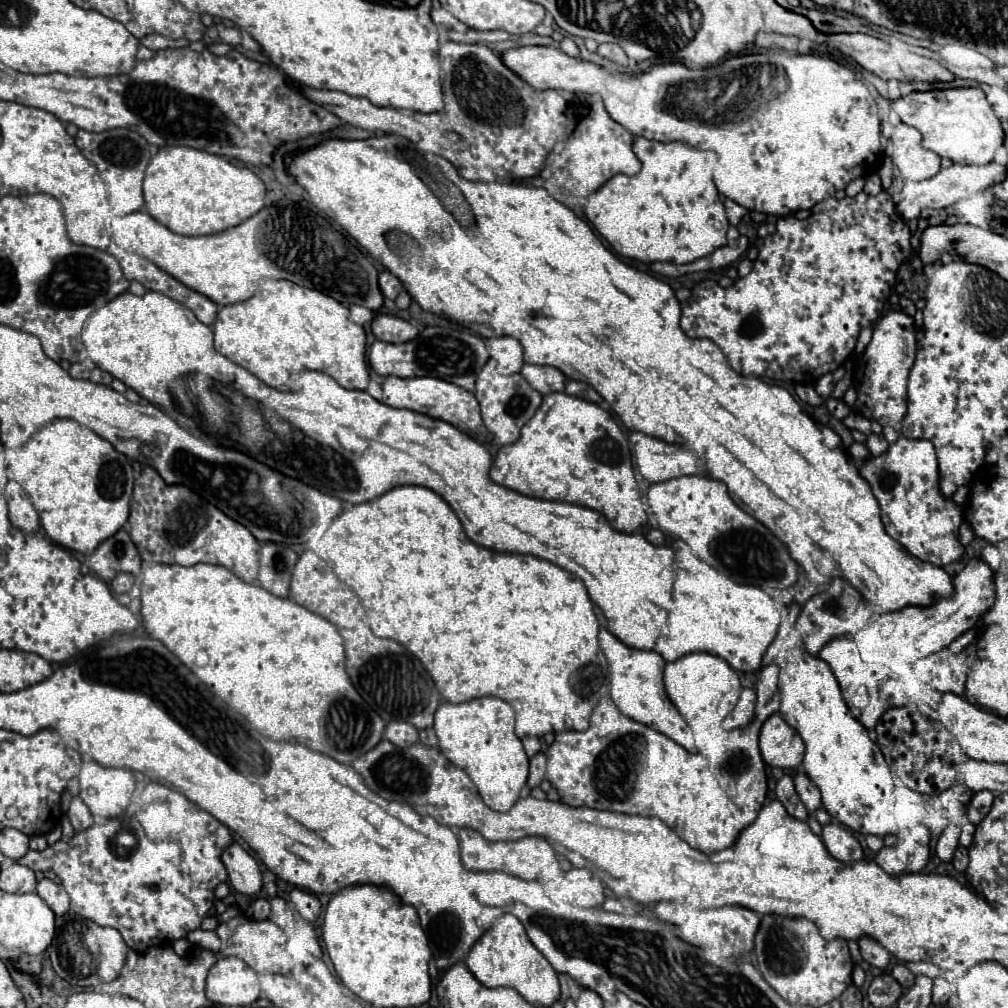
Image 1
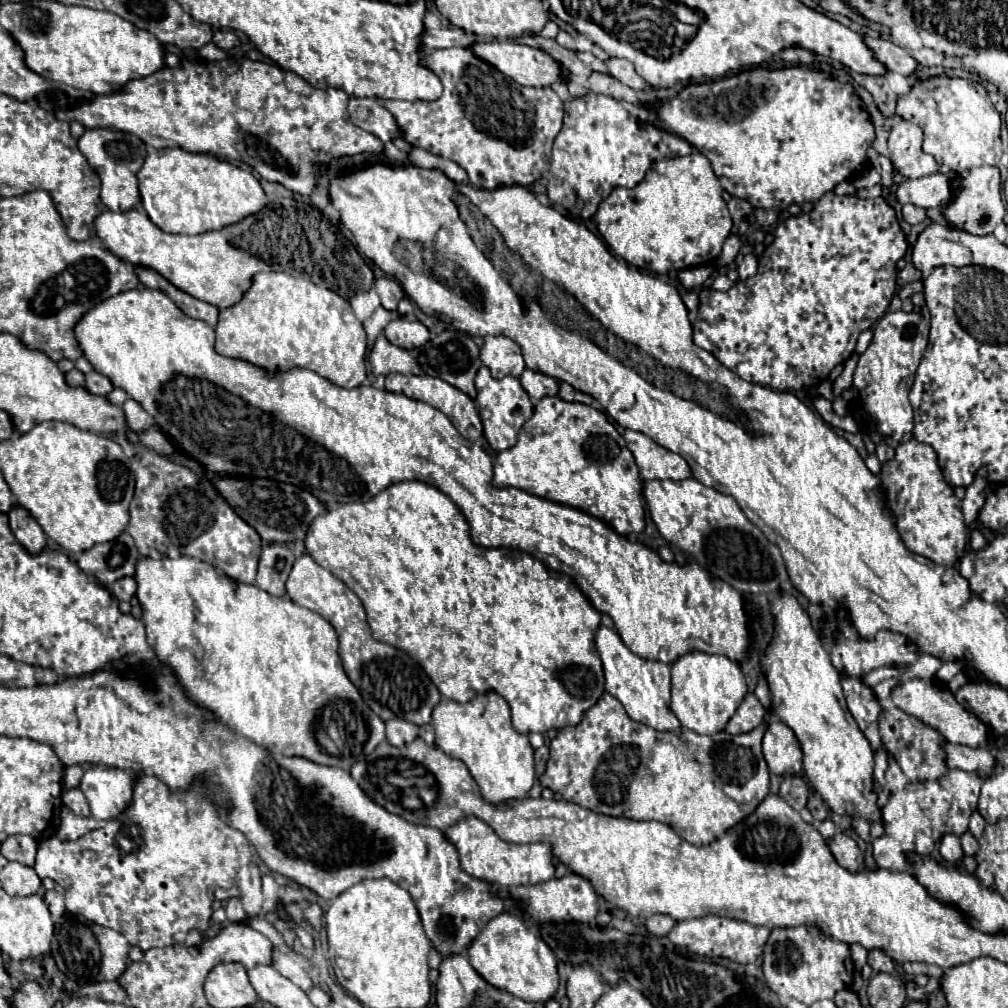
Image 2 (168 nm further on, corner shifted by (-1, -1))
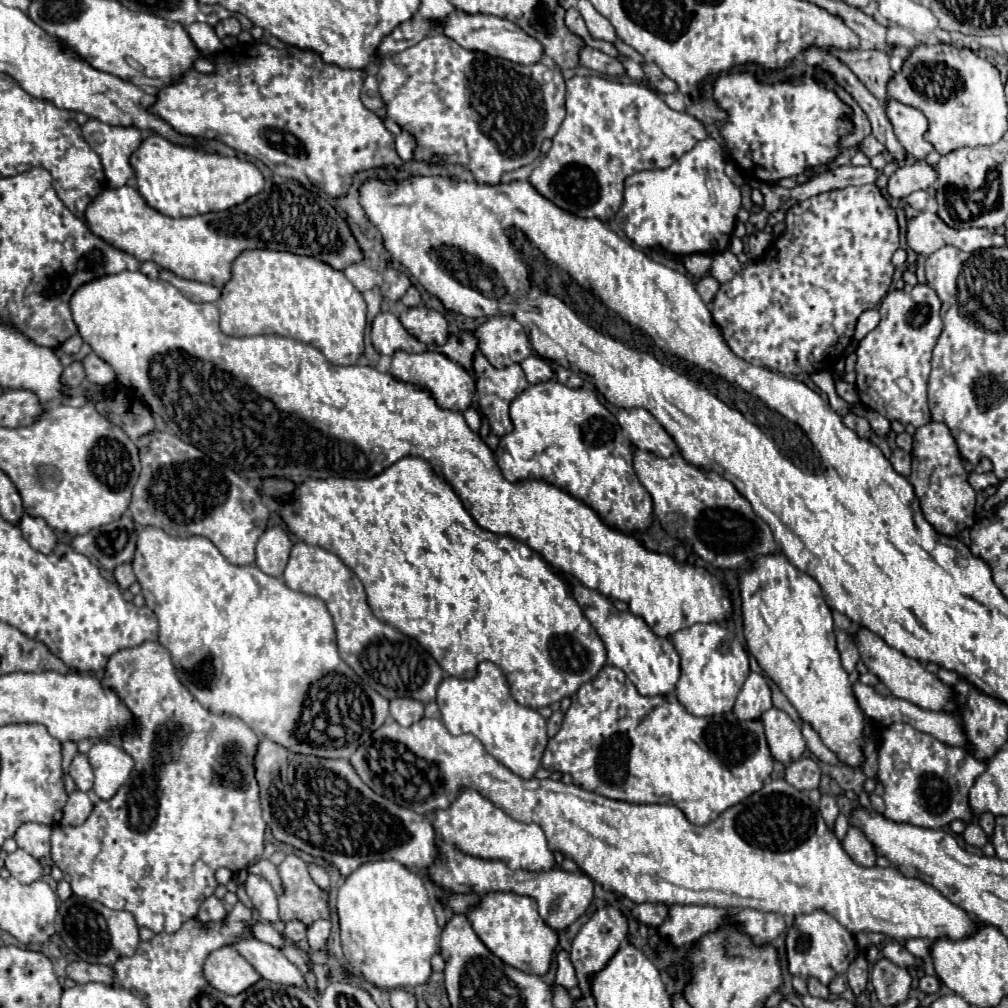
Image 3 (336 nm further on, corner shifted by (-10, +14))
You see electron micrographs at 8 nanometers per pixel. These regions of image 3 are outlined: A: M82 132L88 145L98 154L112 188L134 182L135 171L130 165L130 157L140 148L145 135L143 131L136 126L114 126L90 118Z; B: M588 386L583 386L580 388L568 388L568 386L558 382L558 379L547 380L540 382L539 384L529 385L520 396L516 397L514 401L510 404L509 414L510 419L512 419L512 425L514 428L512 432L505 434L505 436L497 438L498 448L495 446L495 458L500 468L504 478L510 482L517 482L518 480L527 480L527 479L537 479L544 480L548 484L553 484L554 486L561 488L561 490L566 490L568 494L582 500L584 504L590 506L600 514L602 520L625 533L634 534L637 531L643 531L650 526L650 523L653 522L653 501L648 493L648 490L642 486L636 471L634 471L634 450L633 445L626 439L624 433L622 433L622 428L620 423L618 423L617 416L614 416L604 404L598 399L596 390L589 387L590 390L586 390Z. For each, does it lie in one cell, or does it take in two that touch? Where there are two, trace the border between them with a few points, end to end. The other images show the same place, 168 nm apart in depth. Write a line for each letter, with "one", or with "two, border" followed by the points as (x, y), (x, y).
A: one
B: one

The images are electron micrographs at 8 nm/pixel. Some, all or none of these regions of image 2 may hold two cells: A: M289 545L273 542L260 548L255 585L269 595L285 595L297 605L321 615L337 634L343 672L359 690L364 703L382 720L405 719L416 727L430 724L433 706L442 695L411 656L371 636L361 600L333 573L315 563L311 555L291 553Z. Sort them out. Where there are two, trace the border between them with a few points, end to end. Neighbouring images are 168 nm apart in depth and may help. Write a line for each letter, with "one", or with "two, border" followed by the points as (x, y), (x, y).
A: two, border (297, 555), (291, 563), (291, 567), (284, 580), (285, 590)

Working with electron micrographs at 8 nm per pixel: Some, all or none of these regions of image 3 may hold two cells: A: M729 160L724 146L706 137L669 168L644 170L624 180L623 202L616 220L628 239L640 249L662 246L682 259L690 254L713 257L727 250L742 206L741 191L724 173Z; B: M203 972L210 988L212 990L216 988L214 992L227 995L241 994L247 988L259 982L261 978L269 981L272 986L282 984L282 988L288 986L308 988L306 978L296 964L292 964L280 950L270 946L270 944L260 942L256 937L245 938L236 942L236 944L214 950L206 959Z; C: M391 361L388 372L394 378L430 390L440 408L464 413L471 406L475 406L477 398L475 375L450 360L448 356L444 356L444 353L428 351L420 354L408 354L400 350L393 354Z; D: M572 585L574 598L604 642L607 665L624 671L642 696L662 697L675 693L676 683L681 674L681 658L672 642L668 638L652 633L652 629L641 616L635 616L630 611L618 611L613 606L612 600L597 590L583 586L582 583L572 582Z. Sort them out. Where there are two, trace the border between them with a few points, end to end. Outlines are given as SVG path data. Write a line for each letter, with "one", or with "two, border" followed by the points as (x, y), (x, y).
A: one
B: two, border (233, 944), (233, 947), (261, 977)
C: one
D: one

